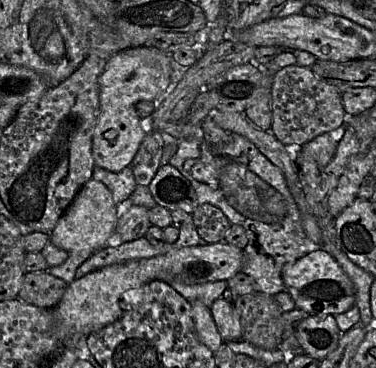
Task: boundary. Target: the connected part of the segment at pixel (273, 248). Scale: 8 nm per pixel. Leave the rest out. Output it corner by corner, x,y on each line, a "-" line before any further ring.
230,133
226,142
216,145
208,145
203,137
182,139
178,142
178,149
169,163
191,182
199,204
209,203
220,208
231,224
244,227
248,243
243,249
241,272
254,279
255,292
274,296
286,290
282,278
284,266
313,250
322,248
306,235
300,211
281,170
246,137

